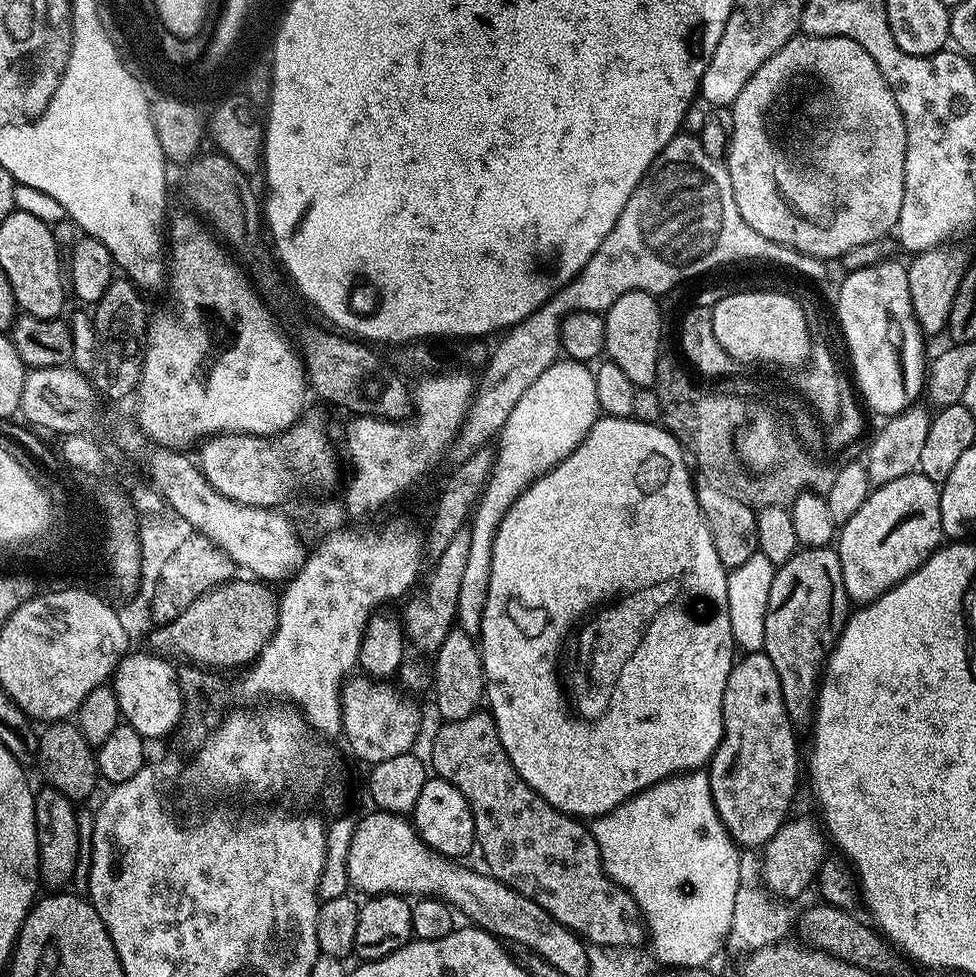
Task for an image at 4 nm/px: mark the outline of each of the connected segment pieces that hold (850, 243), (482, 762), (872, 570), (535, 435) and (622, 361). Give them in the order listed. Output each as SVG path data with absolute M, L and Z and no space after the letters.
M797 34L782 46L764 63L750 78L731 104L730 143L726 157L726 167L734 186L734 198L738 202L738 210L746 224L752 230L758 230L762 238L770 238L770 242L778 242L787 248L798 250L807 256L819 260L836 262L846 255L852 247L864 243L883 241L887 232L895 229L902 214L904 201L904 171L906 170L906 154L908 153L908 126L904 123L904 115L900 109L897 93L884 76L878 62L858 42L841 36L809 36Z
M481 710L473 714L470 718L464 718L458 722L444 722L439 725L441 728L436 732L436 741L432 744L432 764L430 760L430 768L432 768L439 779L450 782L457 790L466 798L466 802L472 811L474 818L474 830L476 831L476 844L478 852L484 855L484 860L488 863L487 871L495 880L500 880L506 887L512 889L513 892L530 897L534 902L538 902L538 906L542 906L542 910L546 910L557 920L562 926L566 926L571 932L583 938L589 945L601 944L604 948L626 948L635 949L635 944L640 944L644 940L644 932L646 936L646 924L642 919L640 911L640 903L632 897L631 893L621 884L616 883L608 876L604 870L603 858L600 856L598 842L592 836L591 831L587 827L584 828L579 819L568 816L564 812L560 812L554 806L550 806L550 802L546 802L524 781L518 774L518 770L514 770L514 762L510 762L510 758L506 754L506 750L500 741L500 735L496 729L496 723L492 721L491 715L487 711Z
M914 471L894 482L873 487L861 508L842 524L838 532L838 551L842 562L842 580L852 602L877 600L882 594L896 587L914 570L918 570L941 547L945 539L940 513L940 488L921 472Z
M565 359L549 366L528 388L526 399L514 406L505 422L502 435L508 441L498 452L491 477L484 495L476 505L471 517L470 558L466 558L466 570L462 574L462 590L458 590L458 627L466 635L476 638L480 635L480 623L490 586L492 547L496 527L510 510L510 506L524 493L525 488L544 475L549 469L562 463L586 438L601 415L596 386L596 373L587 363Z
M627 292L610 306L604 316L606 326L606 356L609 361L621 367L629 380L640 388L652 388L655 385L656 371L660 368L660 339L664 336L664 316L660 313L660 304L650 292Z

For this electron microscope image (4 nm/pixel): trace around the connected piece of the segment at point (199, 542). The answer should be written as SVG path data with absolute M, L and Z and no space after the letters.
M188 534L177 543L176 549L160 576L154 580L156 589L150 594L152 604L152 623L162 625L178 618L195 599L202 598L214 588L224 585L237 575L238 565L215 543L214 540L199 534Z

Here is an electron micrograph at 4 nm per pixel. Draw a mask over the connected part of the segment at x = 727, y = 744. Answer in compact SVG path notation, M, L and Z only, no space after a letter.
M763 652L741 655L733 663L730 678L726 682L724 737L720 739L707 769L708 785L716 812L724 829L741 849L763 849L789 819L788 807L796 796L796 736L792 733L792 728L794 721L788 716L784 705L782 682L778 678L778 670L774 670L774 662L770 662L770 658Z

